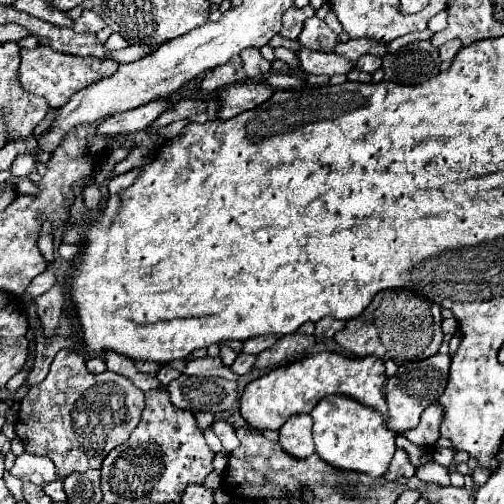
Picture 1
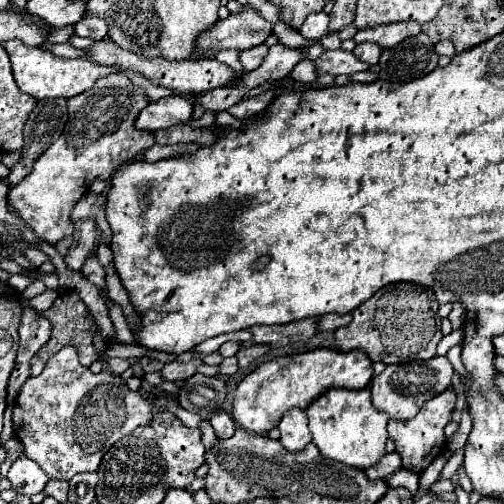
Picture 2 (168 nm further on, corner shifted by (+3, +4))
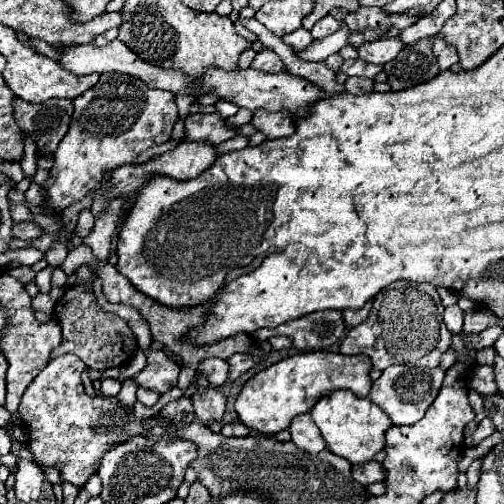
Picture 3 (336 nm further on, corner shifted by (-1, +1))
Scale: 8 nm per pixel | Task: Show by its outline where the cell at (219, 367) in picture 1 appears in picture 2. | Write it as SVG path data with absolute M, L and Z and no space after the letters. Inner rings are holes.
M196 354L196 356L194 356L194 362L178 362L178 360L174 360L174 362L164 364L162 370L160 370L160 374L162 374L162 378L168 380L168 382L186 380L186 378L194 376L194 372L196 372L196 368L198 368L200 364L202 364L200 354Z

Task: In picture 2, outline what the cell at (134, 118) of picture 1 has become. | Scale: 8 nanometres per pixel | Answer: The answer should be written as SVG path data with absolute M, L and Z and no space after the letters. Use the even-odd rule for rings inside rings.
M180 94L162 98L158 102L150 102L138 116L138 130L164 130L170 126L186 124L192 120L192 102Z

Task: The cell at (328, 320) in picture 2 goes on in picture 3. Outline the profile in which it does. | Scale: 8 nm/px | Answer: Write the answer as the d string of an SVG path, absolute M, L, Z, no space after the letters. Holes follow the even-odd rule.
M366 303L366 305L364 305L362 309L358 309L358 311L344 311L342 317L344 317L344 321L346 321L348 327L356 327L356 325L360 325L362 321L366 321L368 311L370 311L370 303Z

